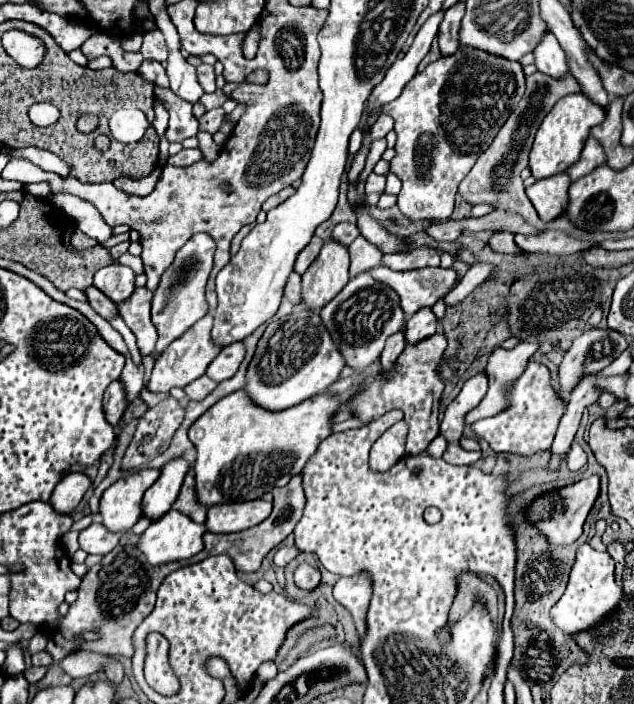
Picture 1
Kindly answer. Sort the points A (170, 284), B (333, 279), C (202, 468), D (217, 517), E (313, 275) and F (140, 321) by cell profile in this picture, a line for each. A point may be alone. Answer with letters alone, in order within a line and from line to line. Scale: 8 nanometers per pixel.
A
B E
C
D
F

